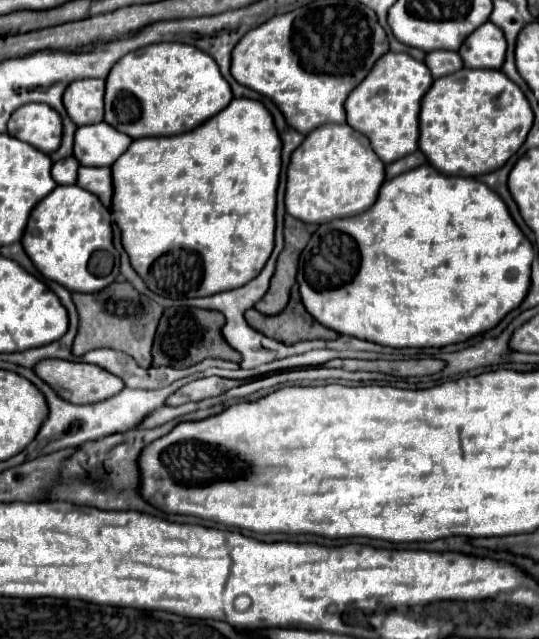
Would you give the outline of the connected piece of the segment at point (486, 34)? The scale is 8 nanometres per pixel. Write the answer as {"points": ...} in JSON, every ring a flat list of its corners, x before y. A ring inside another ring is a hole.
{"points":[[488,21,464,41,458,53,468,69,502,69,506,57,504,33]]}

